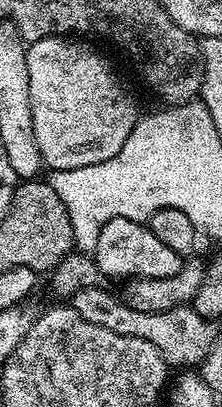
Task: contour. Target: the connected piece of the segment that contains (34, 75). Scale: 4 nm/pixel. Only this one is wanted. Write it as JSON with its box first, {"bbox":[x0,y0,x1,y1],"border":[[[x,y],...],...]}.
{"bbox":[28,35,137,171],"border":[[[47,35],[28,44],[29,99],[33,114],[33,131],[41,151],[44,166],[51,171],[81,169],[85,165],[97,165],[117,157],[121,145],[133,133],[137,112],[135,103],[119,84],[111,63],[99,51],[90,47],[90,42],[75,37]]]}

